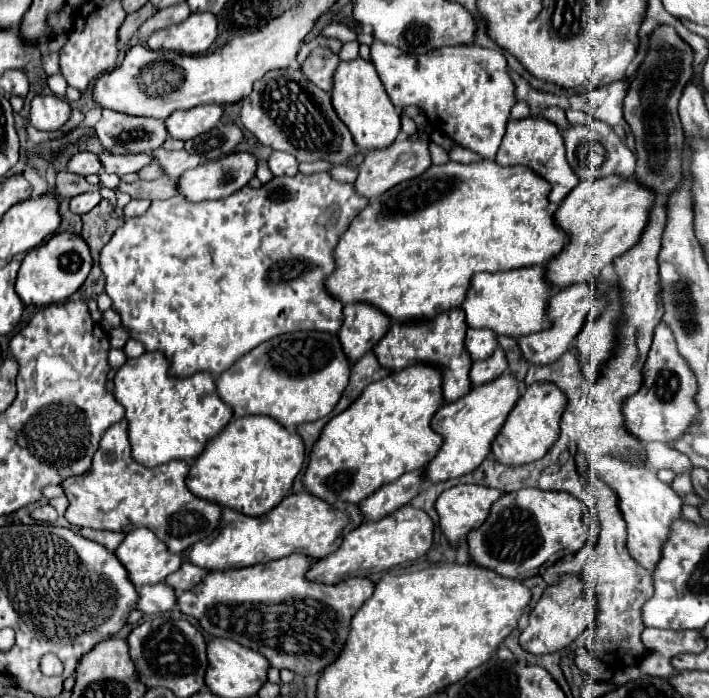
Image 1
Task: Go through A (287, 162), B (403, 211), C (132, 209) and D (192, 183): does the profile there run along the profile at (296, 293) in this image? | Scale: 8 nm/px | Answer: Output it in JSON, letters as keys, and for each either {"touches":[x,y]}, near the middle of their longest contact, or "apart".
{"A":{"touches":[286,175]},"B":{"touches":[334,261]},"C":{"touches":[141,214]},"D":{"touches":[212,199]}}

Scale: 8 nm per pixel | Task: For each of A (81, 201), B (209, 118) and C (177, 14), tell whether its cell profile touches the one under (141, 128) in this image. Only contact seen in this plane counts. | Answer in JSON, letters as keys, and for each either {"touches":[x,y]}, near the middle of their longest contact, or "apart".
{"A":"apart","B":{"touches":[166,128]},"C":"apart"}

